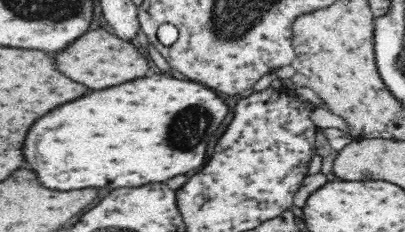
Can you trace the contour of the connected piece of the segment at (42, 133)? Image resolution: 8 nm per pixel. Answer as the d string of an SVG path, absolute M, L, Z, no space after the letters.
M152 75L118 87L108 87L104 91L92 91L36 119L24 141L24 157L28 167L38 173L40 183L56 191L108 185L140 187L146 183L168 181L176 175L200 169L207 162L208 139L228 115L226 103L210 89L192 81Z

